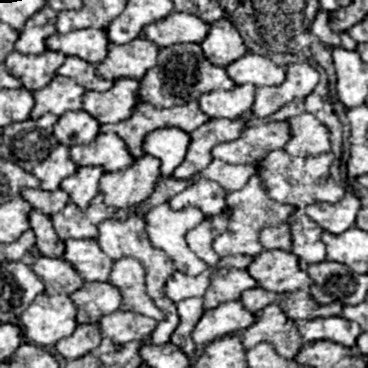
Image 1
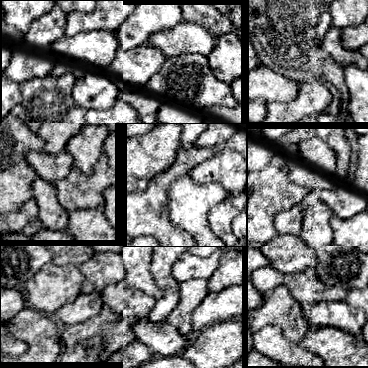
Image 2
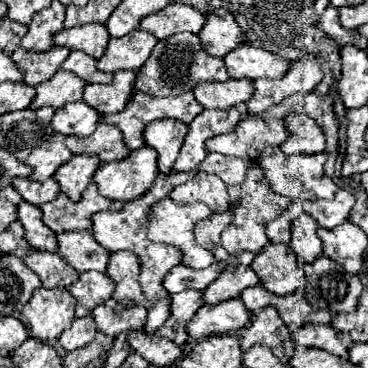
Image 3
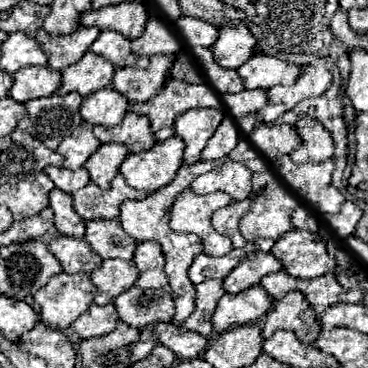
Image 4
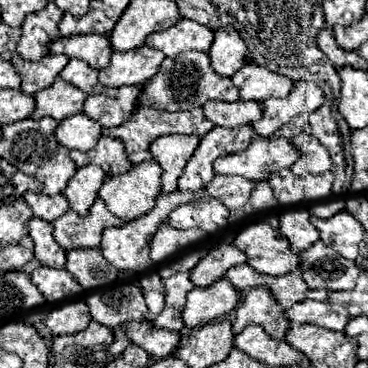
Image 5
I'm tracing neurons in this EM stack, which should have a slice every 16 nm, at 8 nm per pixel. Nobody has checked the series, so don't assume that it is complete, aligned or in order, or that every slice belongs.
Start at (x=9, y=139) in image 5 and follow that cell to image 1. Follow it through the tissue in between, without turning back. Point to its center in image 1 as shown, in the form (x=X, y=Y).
(x=27, y=142)

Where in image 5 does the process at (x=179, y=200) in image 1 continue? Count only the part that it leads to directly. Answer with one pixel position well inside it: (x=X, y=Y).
(x=209, y=214)

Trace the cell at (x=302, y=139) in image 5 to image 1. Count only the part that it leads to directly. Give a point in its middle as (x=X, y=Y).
(x=311, y=136)

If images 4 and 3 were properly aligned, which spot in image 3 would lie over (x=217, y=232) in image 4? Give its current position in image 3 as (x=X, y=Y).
(x=200, y=245)

